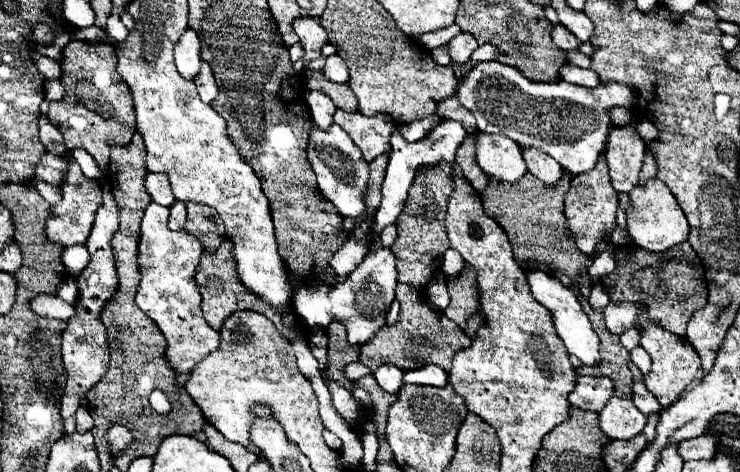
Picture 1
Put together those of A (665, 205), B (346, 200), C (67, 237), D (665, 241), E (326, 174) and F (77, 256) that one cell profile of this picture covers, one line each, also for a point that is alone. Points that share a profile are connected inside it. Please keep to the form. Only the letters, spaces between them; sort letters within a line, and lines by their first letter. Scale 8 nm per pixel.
A D
B E
C
F

